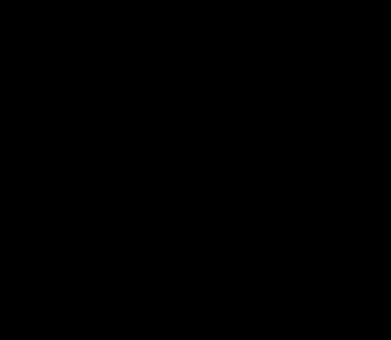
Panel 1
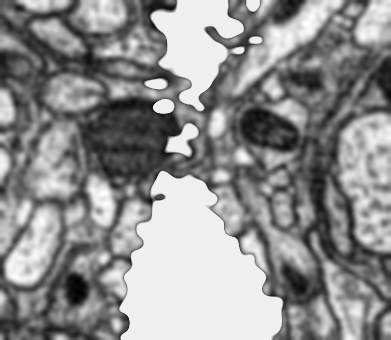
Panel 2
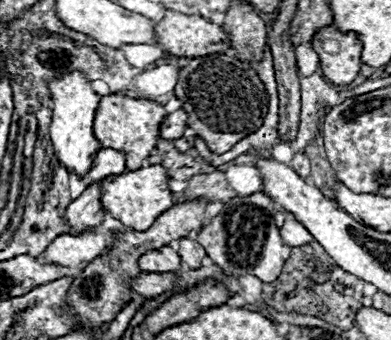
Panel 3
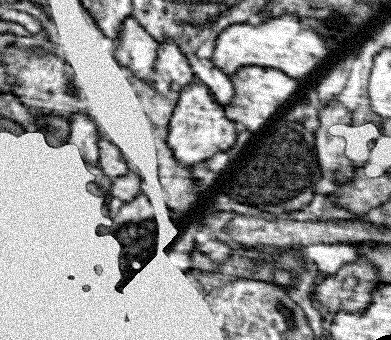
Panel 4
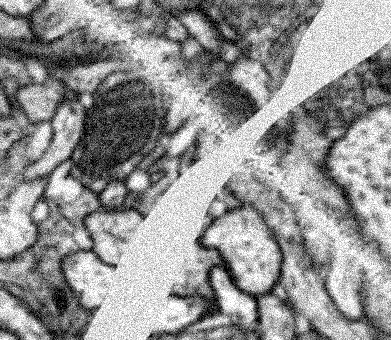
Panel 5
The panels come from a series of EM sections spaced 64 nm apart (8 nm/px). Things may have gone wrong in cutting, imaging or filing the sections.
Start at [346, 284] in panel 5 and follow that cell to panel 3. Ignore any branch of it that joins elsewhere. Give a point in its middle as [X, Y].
[148, 285]

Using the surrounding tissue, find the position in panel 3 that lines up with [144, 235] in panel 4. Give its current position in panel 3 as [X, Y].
[235, 231]

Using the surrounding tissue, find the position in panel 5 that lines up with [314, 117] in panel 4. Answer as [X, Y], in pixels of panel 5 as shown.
[56, 177]

